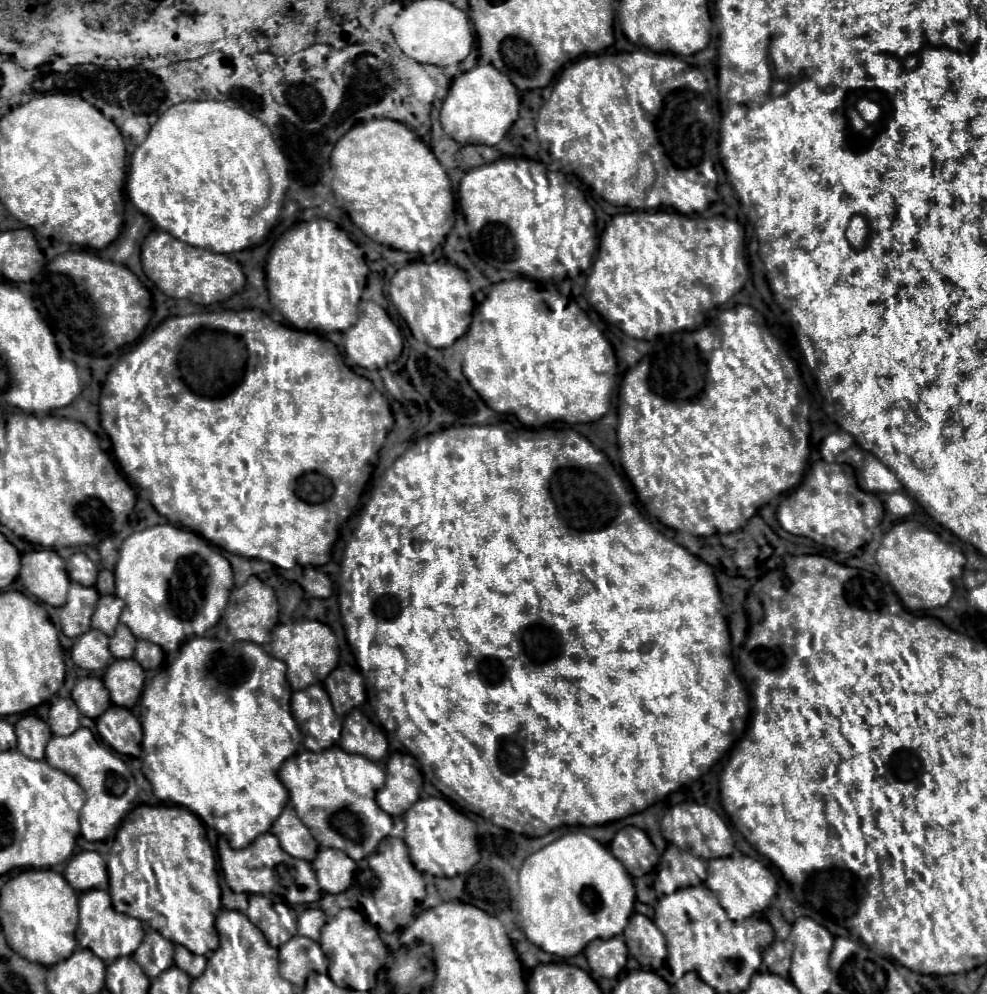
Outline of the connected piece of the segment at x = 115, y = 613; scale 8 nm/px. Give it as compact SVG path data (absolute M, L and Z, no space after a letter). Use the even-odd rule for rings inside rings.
M103 595L91 617L91 627L101 629L105 635L111 637L119 625L123 607L125 607L125 601L121 601L117 595Z

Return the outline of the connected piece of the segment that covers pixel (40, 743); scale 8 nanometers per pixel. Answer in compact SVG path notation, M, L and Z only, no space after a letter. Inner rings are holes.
M25 715L17 721L15 735L17 735L17 749L25 753L25 757L29 759L43 759L45 745L53 737L49 725L33 715Z

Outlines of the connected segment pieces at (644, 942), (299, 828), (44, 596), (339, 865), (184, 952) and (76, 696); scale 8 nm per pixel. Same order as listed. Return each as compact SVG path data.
M635 913L629 919L629 925L623 931L629 955L633 955L641 965L661 967L667 957L665 937L657 929L655 921L647 919L641 913Z
M289 805L285 811L279 815L279 819L273 823L271 833L277 837L279 845L295 859L303 861L313 861L313 857L319 851L317 841L311 837L309 829L299 821L295 815L295 809Z
M53 549L29 551L21 565L21 581L31 595L53 607L65 605L71 581L63 559Z
M321 849L311 865L315 869L321 891L343 893L349 889L355 861L347 853L339 849Z
M177 945L175 947L175 965L189 973L189 977L199 977L203 971L205 971L205 965L207 965L207 959L201 957L201 955L195 955L191 953L189 949L185 949L183 945Z
M97 677L79 679L71 691L71 697L77 703L81 715L87 715L91 719L97 719L105 709L111 707L109 691Z

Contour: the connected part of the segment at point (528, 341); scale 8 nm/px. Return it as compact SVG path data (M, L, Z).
M515 277L493 285L485 303L473 315L473 323L459 341L463 373L473 389L497 413L513 413L527 427L541 427L549 421L589 423L607 413L615 387L617 361L613 347L589 317L561 295L545 291L537 281Z

